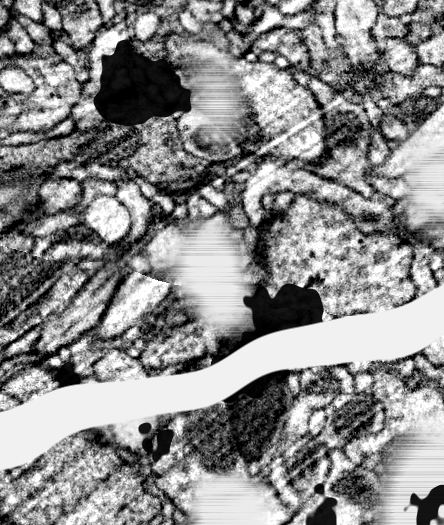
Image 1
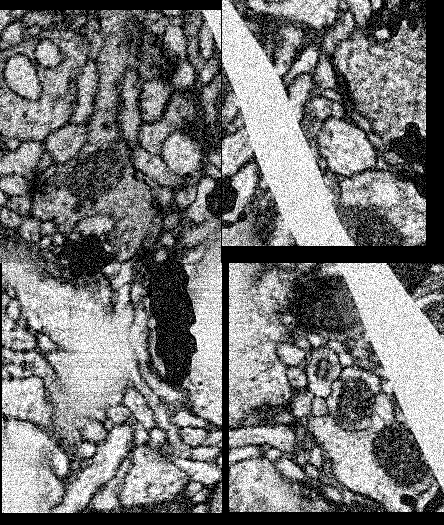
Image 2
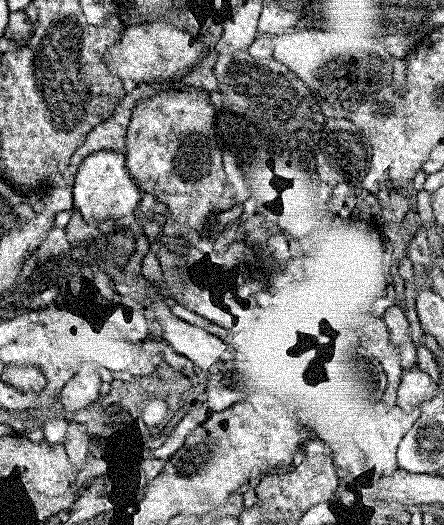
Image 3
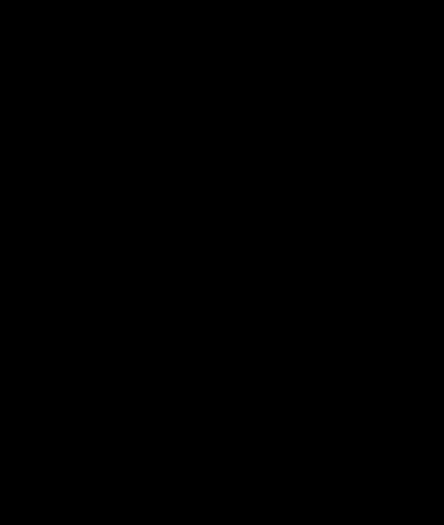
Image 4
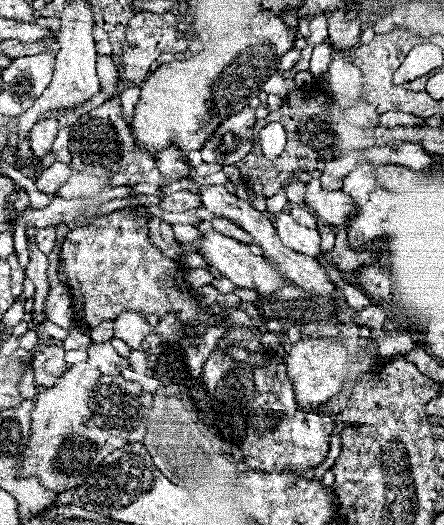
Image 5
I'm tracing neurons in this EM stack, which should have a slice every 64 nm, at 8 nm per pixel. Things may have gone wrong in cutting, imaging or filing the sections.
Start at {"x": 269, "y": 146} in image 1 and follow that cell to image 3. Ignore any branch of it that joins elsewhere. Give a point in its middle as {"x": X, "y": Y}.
{"x": 241, "y": 443}

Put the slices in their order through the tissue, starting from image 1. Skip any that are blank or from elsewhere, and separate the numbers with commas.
1, 2, 5, 3

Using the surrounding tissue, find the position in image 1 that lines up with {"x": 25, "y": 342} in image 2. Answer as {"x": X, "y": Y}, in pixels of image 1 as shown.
{"x": 304, "y": 60}

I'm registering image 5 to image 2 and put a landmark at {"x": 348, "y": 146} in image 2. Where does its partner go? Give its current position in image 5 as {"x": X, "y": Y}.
{"x": 316, "y": 379}

